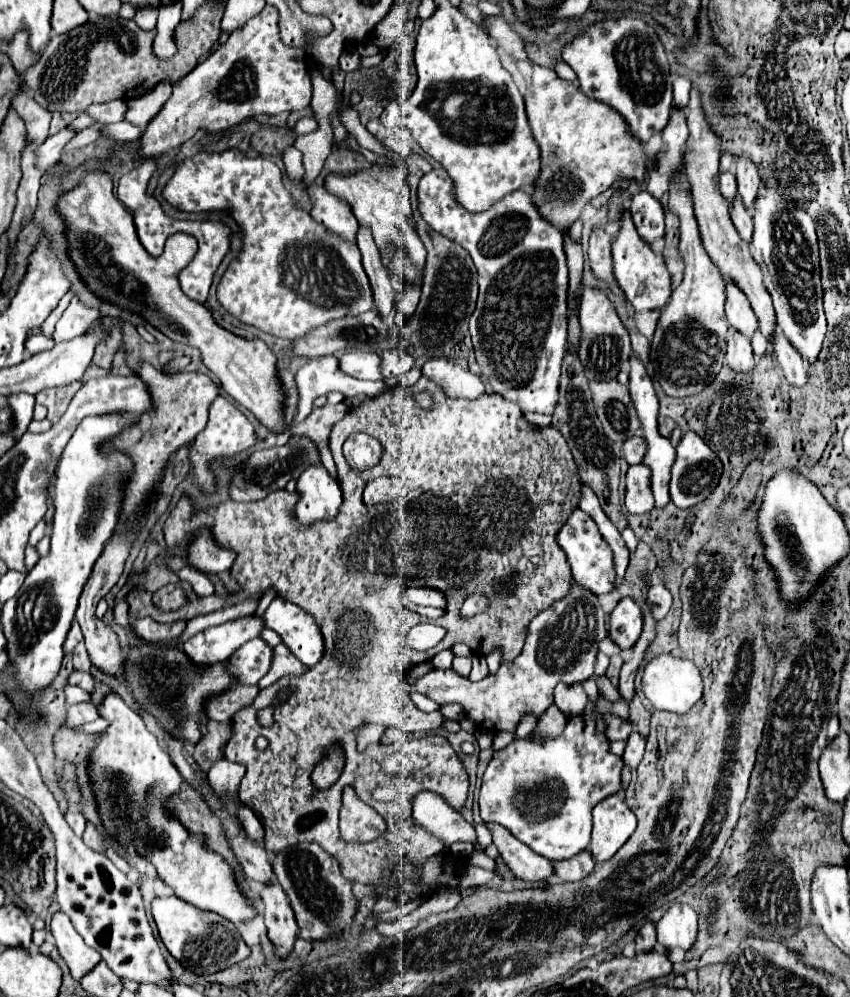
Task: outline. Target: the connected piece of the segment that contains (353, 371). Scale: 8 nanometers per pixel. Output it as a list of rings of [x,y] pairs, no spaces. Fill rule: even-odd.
[[[348,351],[338,359],[340,371],[356,379],[382,379],[380,375],[380,359],[376,353],[368,351]]]

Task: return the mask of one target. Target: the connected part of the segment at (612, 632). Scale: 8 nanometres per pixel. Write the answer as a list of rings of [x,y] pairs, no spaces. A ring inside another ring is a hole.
[[[624,597],[608,619],[608,635],[620,649],[630,649],[642,633],[642,611],[636,601]]]

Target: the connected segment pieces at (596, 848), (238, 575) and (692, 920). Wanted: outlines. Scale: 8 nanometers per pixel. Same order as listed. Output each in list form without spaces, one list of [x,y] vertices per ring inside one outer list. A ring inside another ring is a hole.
[[[620,795],[602,799],[592,809],[592,839],[590,853],[594,861],[608,861],[634,833],[636,815],[628,809]]]
[[[420,377],[412,387],[398,387],[398,389],[388,389],[382,391],[378,397],[370,397],[362,403],[362,407],[350,407],[344,419],[340,419],[330,433],[330,451],[336,463],[336,477],[338,485],[342,489],[342,505],[338,515],[332,521],[320,521],[312,525],[300,525],[294,509],[298,503],[298,493],[296,491],[286,491],[278,489],[272,491],[266,499],[254,501],[254,503],[236,503],[236,501],[224,501],[216,507],[210,507],[210,511],[198,513],[190,501],[190,497],[182,497],[178,505],[174,507],[174,513],[164,523],[164,541],[168,547],[174,547],[174,541],[186,541],[188,545],[194,541],[198,529],[208,527],[214,541],[230,551],[236,553],[234,565],[230,569],[230,575],[238,581],[240,591],[234,593],[228,603],[220,595],[212,597],[198,597],[192,587],[182,581],[174,571],[168,569],[166,555],[156,557],[142,573],[132,575],[130,583],[132,587],[140,585],[138,591],[128,593],[128,613],[132,617],[152,617],[158,623],[172,623],[172,621],[190,621],[196,615],[206,615],[218,609],[224,609],[226,605],[232,607],[236,603],[242,603],[248,597],[258,597],[260,593],[272,589],[276,595],[282,599],[296,603],[304,611],[308,611],[316,625],[320,627],[324,635],[324,655],[322,659],[310,667],[310,671],[302,675],[286,675],[280,677],[276,683],[270,687],[262,689],[258,697],[252,701],[252,705],[240,709],[232,717],[232,737],[224,747],[224,757],[228,761],[240,763],[246,767],[246,773],[240,781],[240,791],[238,797],[240,801],[250,807],[256,817],[260,819],[264,827],[264,849],[270,853],[280,853],[282,849],[300,843],[300,841],[316,841],[322,845],[328,853],[332,853],[342,869],[342,875],[350,881],[358,881],[364,885],[371,885],[374,888],[379,885],[396,887],[399,879],[394,877],[387,866],[390,863],[398,870],[400,878],[407,880],[418,879],[418,867],[426,863],[432,855],[440,853],[446,845],[440,843],[434,835],[428,835],[428,831],[422,831],[422,827],[416,827],[412,823],[412,799],[420,791],[432,791],[444,795],[456,811],[464,807],[464,801],[468,797],[468,773],[458,759],[456,751],[448,743],[446,737],[432,733],[424,735],[420,739],[411,740],[405,746],[409,750],[409,760],[405,766],[405,774],[400,775],[400,789],[390,789],[391,792],[385,793],[383,789],[379,791],[379,798],[373,796],[374,789],[378,785],[386,788],[396,779],[394,775],[382,773],[382,759],[388,755],[388,749],[382,743],[372,743],[364,751],[358,751],[356,737],[360,727],[364,725],[364,709],[374,707],[372,703],[378,703],[374,699],[376,691],[364,691],[364,675],[368,671],[386,671],[392,675],[406,675],[414,665],[430,661],[438,651],[450,649],[456,643],[466,643],[474,655],[488,655],[490,639],[492,639],[492,651],[500,649],[502,651],[502,663],[516,659],[520,655],[524,639],[526,639],[526,629],[528,623],[544,609],[548,609],[556,599],[564,599],[572,587],[572,571],[568,567],[568,559],[564,551],[560,551],[560,545],[556,543],[556,531],[564,525],[564,519],[578,507],[580,503],[580,475],[578,467],[572,459],[572,453],[560,435],[558,429],[552,427],[552,447],[550,447],[550,433],[548,441],[542,439],[540,429],[528,423],[516,407],[516,403],[506,401],[502,395],[482,395],[480,399],[468,401],[468,399],[456,399],[448,397],[444,389],[430,381],[428,377]],[[428,391],[434,397],[436,407],[432,411],[424,411],[418,407],[414,401],[414,395]],[[350,433],[366,433],[372,435],[380,441],[382,445],[382,457],[380,463],[374,465],[372,469],[366,471],[356,471],[348,467],[344,455],[342,455],[342,443],[348,439]],[[428,459],[428,479],[410,479],[410,493],[406,497],[406,505],[402,503],[380,503],[380,505],[364,505],[362,501],[362,491],[368,481],[388,475],[388,477],[404,477],[404,475],[422,475],[422,463]],[[362,475],[370,475],[368,479],[362,479]],[[390,577],[396,577],[400,585],[406,587],[434,587],[444,593],[446,597],[446,615],[442,619],[424,619],[420,615],[398,615],[398,617],[388,617],[388,615],[368,615],[368,601],[370,595],[380,595],[386,591],[386,583],[390,583]],[[174,583],[180,585],[186,591],[186,605],[178,611],[172,613],[162,613],[154,607],[152,593],[156,589]],[[366,587],[374,587],[376,593],[366,593]],[[470,593],[484,593],[488,599],[488,609],[480,615],[474,615],[468,621],[460,619],[460,607],[464,599]],[[432,621],[440,627],[446,629],[446,637],[430,651],[414,651],[406,643],[408,631],[418,625]],[[292,687],[294,693],[290,699],[276,703],[276,693],[280,689]],[[270,703],[276,703],[274,711],[274,725],[272,727],[262,727],[256,719],[256,713]],[[256,737],[266,737],[268,747],[264,751],[258,751],[254,747]],[[334,741],[342,743],[346,751],[346,765],[340,775],[340,779],[334,783],[334,787],[314,793],[312,783],[310,783],[310,773],[318,759],[322,757],[322,749],[326,745],[332,745]],[[350,785],[356,795],[372,805],[388,823],[388,829],[382,837],[378,837],[372,843],[346,843],[340,837],[338,831],[338,811],[342,807],[342,791],[344,787]]]
[[[674,903],[666,915],[656,925],[658,943],[666,947],[666,951],[672,951],[674,947],[680,947],[684,951],[690,951],[696,943],[698,933],[698,915],[688,905]]]

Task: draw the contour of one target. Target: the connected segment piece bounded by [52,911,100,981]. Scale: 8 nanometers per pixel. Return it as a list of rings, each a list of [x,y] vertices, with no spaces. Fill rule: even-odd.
[[[58,911],[52,919],[52,935],[56,939],[60,957],[76,981],[80,981],[84,975],[88,975],[88,971],[92,971],[92,967],[96,967],[96,963],[100,963],[98,951],[84,943],[84,939],[76,933],[70,919],[62,911]]]

